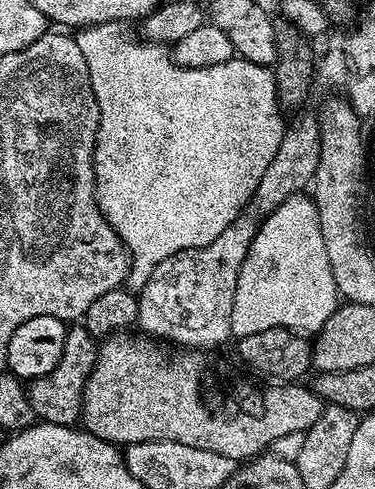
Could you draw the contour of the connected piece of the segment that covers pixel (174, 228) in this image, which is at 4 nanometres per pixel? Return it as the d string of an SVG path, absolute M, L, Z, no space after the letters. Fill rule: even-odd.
M120 21L87 25L77 34L76 40L84 55L84 63L88 65L88 79L92 87L92 95L96 97L100 111L100 123L94 148L96 199L104 219L125 243L126 251L130 255L129 288L141 291L148 283L152 271L157 265L164 263L164 259L168 259L180 251L199 249L212 243L212 239L216 239L216 235L220 235L220 231L224 231L224 227L228 227L238 218L239 213L246 208L250 197L256 191L256 183L260 183L260 175L264 175L268 163L272 163L272 155L276 155L276 147L280 147L282 137L286 134L287 122L282 121L284 110L278 104L278 92L273 72L267 66L235 59L223 65L189 69L174 62L171 50L167 46L161 45L157 41L145 40L136 33L134 37L134 33L130 29L133 28L129 24Z

